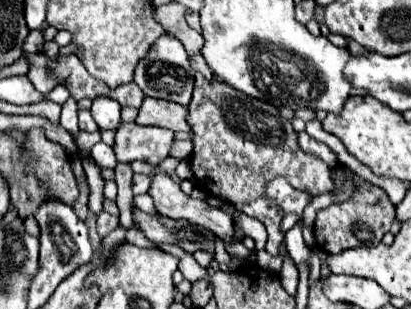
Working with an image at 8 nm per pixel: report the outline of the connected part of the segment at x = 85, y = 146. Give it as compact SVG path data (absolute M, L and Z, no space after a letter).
M79 130L79 132L73 136L73 138L78 146L79 151L90 154L92 146L101 141L101 134L99 130L94 133Z

